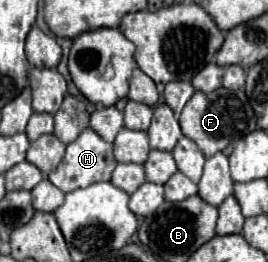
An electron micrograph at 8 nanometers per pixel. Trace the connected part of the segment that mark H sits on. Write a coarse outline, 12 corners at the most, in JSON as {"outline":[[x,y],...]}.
{"outline":[[91,127],[47,177],[63,193],[109,181],[113,145]]}

